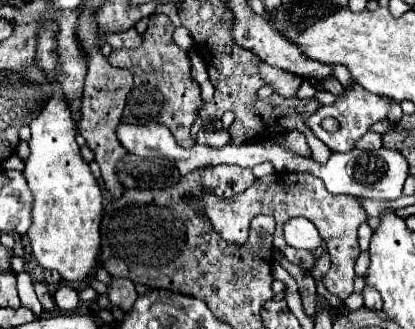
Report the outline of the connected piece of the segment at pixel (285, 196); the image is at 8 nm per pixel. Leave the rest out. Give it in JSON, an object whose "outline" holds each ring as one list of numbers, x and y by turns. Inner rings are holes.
{"outline":[[277,172,265,178,255,180,255,184,251,188,247,188,243,194,233,196,231,200,221,200,217,198,213,192,203,192,199,196,199,200,207,206,207,214,211,218,213,230,225,240,231,242,231,234,239,236,239,232,247,232,249,224,251,224,251,216,259,216,259,214,267,214,273,216,277,220,277,230,275,230,275,242,273,246,279,248,289,262,297,264,303,270,311,270,315,264,315,256,309,250,297,250,291,248,285,238,283,238,283,224,295,216,305,216,307,220,311,220,319,234,323,236,323,240,327,242,327,250,331,256,331,268,329,272,323,276,325,286,329,292,333,292,339,298,349,298,353,294,353,278,355,278,355,260,361,254,359,250,359,242,357,242,357,230,359,226,367,220,367,212,361,206,359,198,353,196,333,196,325,190,323,182,319,178,315,178,313,174,303,174,303,172]]}

